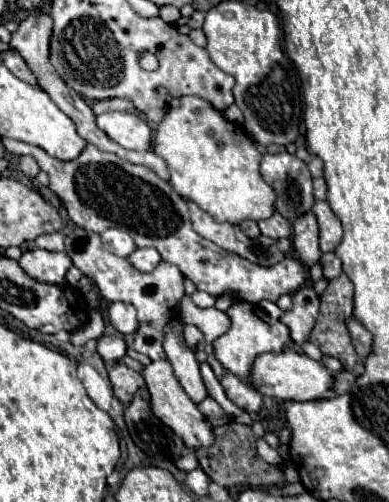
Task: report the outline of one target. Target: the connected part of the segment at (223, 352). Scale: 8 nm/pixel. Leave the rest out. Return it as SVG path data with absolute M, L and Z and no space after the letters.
M235 301L225 313L231 321L231 327L213 341L213 355L227 371L247 381L247 371L253 359L265 351L283 351L283 345L289 339L289 331L287 327L283 327L283 323L271 319L263 309L259 309L259 305L249 301Z

